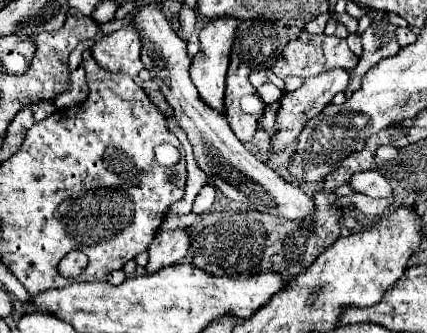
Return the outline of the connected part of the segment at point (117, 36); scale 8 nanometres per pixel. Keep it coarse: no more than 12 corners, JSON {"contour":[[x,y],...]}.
{"contour":[[123,27],[91,53],[109,71],[143,69],[139,33]]}

